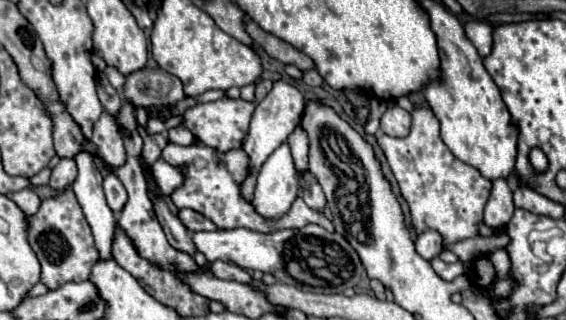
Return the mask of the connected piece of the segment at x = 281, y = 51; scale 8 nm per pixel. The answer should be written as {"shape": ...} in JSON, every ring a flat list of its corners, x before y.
{"shape":[[250,21,246,23,246,33,252,37,252,41,256,45,260,45,270,57,282,61,282,63,290,63,290,65,296,65,300,71,306,71,306,69,312,69,314,63,308,55,304,55,302,51,294,49,290,43,274,37,272,33,266,33,258,23]]}

